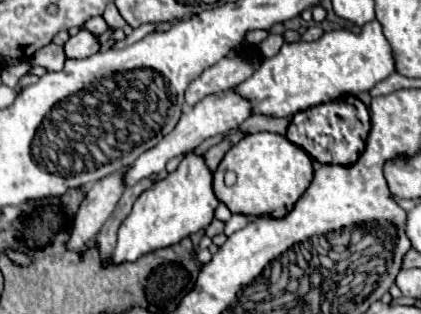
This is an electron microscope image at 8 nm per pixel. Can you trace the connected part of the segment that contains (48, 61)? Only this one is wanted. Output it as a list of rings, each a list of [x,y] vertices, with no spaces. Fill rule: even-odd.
[[[47,45],[43,49],[39,49],[31,59],[29,59],[31,65],[41,65],[45,67],[47,71],[61,71],[63,69],[63,63],[65,63],[65,49],[61,45]]]

